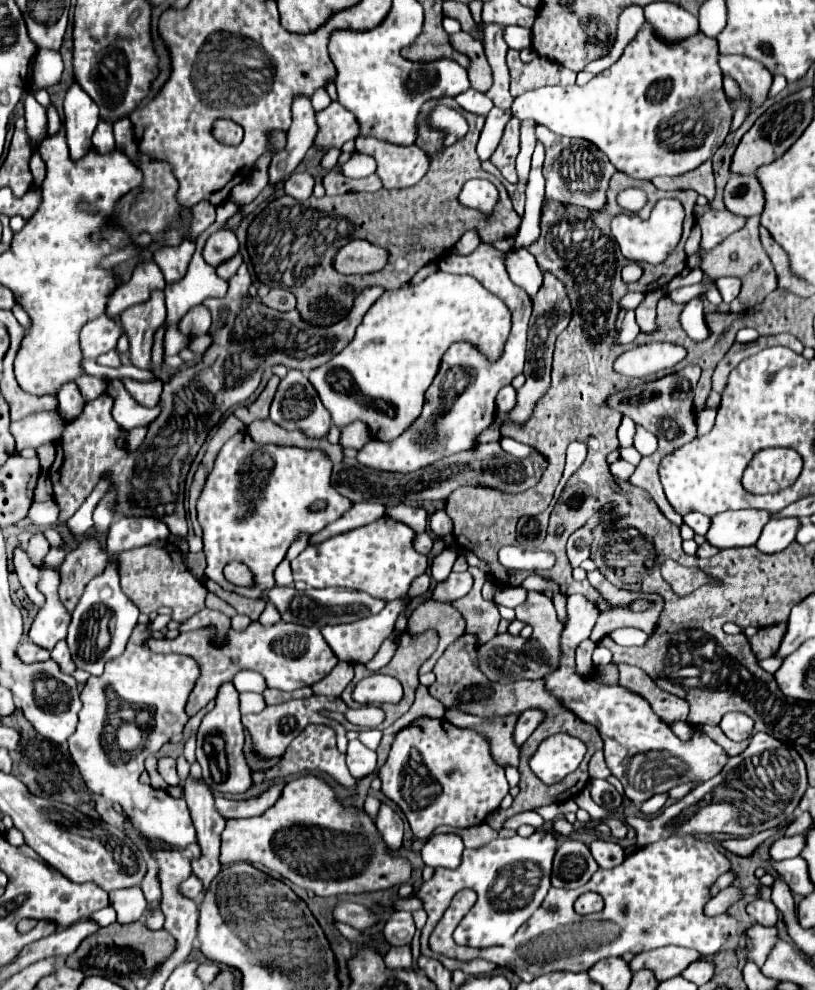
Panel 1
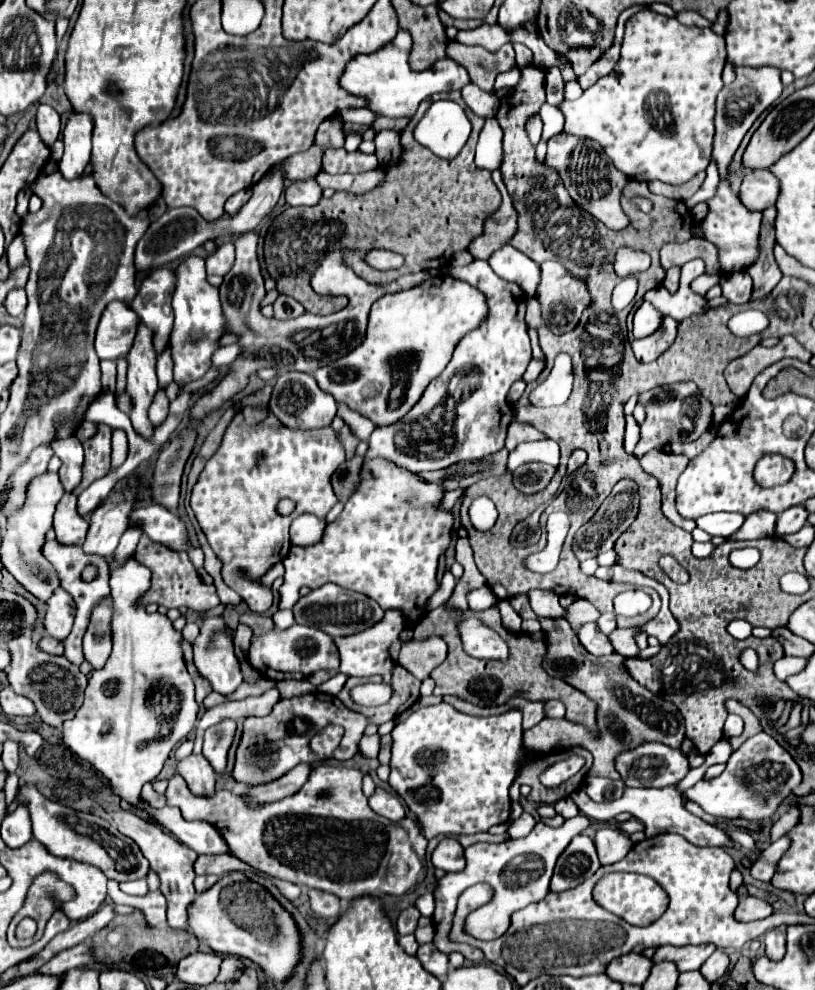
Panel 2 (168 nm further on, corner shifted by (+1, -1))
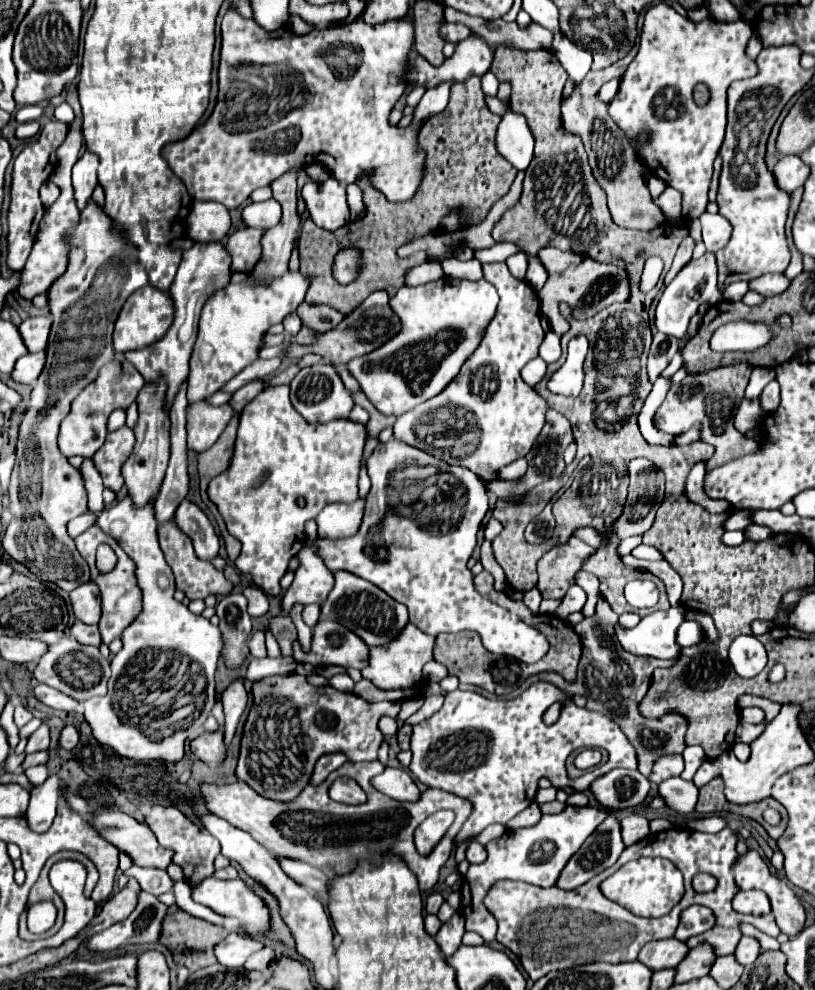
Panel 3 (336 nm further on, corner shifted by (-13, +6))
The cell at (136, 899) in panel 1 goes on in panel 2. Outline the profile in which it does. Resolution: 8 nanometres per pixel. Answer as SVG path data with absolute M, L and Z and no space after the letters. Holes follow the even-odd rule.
M138 879L138 881L128 881L128 883L120 883L120 889L128 895L146 895L148 887L146 887L146 879Z

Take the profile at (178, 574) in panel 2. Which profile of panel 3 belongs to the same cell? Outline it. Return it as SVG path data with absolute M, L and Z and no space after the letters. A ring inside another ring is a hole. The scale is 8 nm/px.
M166 522L166 524L160 524L158 528L158 536L160 536L160 548L166 556L166 562L170 564L172 572L174 572L174 578L176 578L176 588L182 590L190 600L196 600L196 598L206 598L210 594L228 594L232 592L234 584L228 582L224 578L224 574L220 570L216 570L210 562L206 560L200 560L196 554L194 554L194 546L192 546L192 540L176 528L176 524L172 522Z

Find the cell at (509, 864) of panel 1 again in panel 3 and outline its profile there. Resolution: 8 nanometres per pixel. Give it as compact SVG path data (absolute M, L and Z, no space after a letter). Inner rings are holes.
M566 806L558 814L544 814L538 824L520 830L506 830L504 836L492 840L486 850L488 858L482 864L470 866L464 874L464 882L460 886L462 904L460 910L466 914L466 930L478 932L484 942L490 942L496 934L496 920L484 906L486 892L498 880L524 880L542 888L554 886L562 868L572 858L574 852L580 850L584 840L596 830L596 826L606 818L606 812L596 806Z

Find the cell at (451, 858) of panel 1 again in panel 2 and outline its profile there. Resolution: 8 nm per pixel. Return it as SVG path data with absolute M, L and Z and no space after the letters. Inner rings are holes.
M444 837L438 847L432 853L432 865L442 871L462 871L466 861L464 861L464 849L454 837Z

